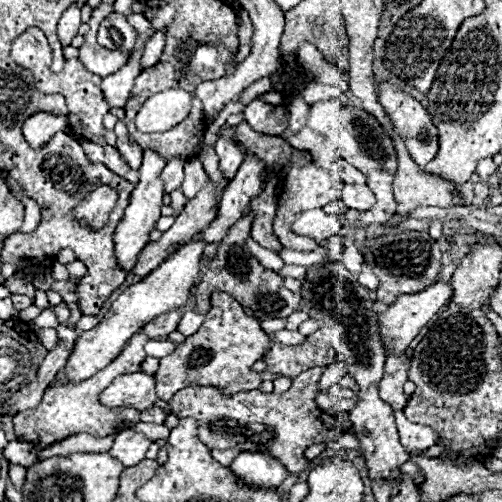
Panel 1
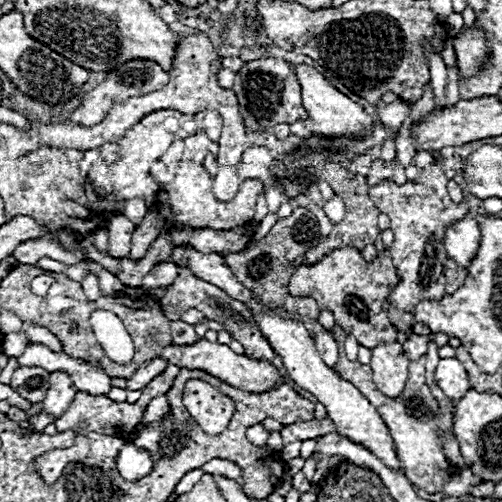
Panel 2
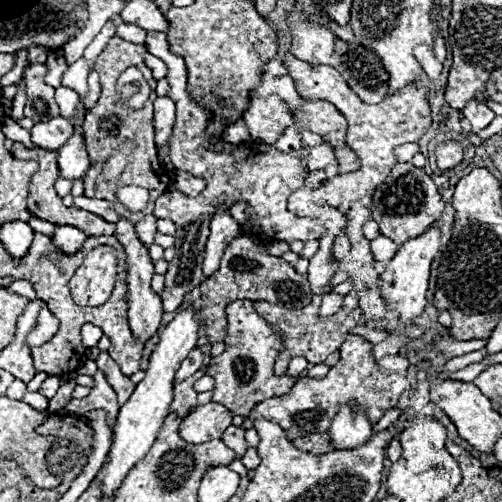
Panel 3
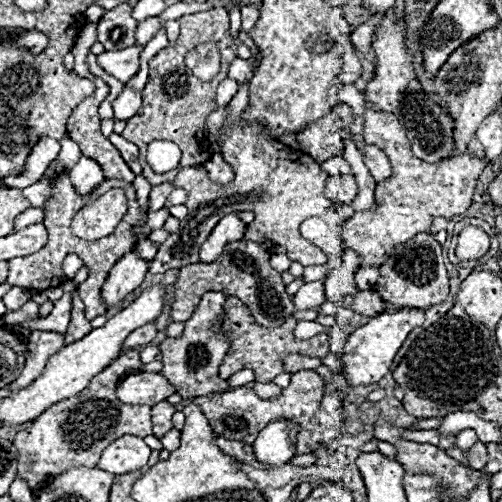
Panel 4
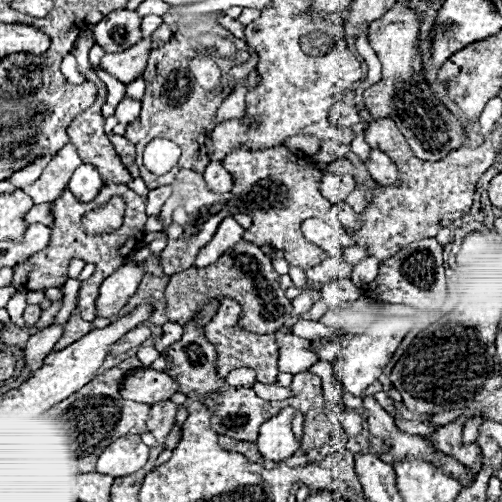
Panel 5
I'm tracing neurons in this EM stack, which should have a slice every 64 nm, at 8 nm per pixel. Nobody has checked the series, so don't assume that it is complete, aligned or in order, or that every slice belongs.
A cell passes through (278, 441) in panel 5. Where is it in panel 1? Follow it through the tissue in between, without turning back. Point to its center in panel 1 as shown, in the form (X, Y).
(260, 471)

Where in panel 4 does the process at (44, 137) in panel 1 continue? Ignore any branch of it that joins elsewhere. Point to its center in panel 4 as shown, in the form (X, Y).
(45, 151)

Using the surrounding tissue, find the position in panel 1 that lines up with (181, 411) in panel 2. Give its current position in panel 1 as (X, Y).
(90, 183)

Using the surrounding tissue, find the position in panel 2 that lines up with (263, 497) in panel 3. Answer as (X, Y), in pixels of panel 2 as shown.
(480, 341)

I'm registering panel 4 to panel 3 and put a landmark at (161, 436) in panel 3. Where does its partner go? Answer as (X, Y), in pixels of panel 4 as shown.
(95, 385)

